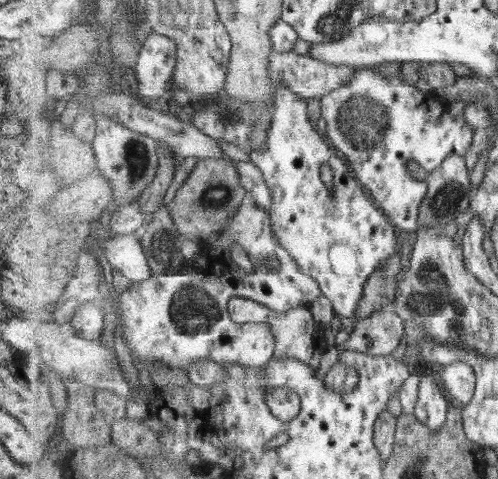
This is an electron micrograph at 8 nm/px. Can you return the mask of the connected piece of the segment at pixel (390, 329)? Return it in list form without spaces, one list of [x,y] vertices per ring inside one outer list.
[[[387,307],[354,322],[349,339],[337,344],[338,354],[343,351],[361,351],[372,355],[389,355],[397,346],[401,336],[405,334],[405,319]]]

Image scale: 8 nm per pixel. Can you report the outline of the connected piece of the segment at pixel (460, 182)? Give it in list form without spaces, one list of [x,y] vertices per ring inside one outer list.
[[[451,153],[437,170],[425,174],[424,182],[429,186],[429,189],[427,189],[427,195],[425,195],[425,199],[421,201],[421,207],[419,207],[417,220],[419,220],[418,226],[420,228],[435,226],[435,224],[449,224],[459,214],[470,209],[474,191],[471,182],[469,182],[467,164],[463,155]]]

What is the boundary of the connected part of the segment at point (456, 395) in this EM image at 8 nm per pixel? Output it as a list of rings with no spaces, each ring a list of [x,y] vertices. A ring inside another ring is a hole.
[[[467,363],[445,365],[434,376],[439,378],[440,386],[452,402],[464,406],[473,400],[477,383],[477,370],[473,366]]]

